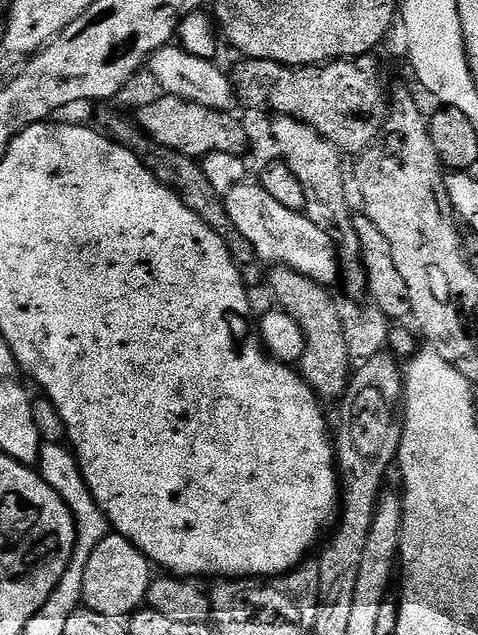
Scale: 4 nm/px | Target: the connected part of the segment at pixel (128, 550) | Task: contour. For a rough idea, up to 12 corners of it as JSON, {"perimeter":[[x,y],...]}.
{"perimeter":[[114,532],[93,548],[82,605],[126,619],[146,603],[152,563]]}

